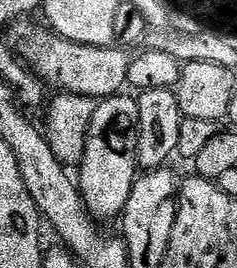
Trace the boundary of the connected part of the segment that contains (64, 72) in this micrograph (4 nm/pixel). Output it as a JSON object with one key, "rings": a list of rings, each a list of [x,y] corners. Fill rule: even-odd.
{"rings":[[[41,27],[23,38],[20,56],[43,85],[50,87],[51,84],[59,93],[71,92],[74,95],[90,96],[94,101],[117,96],[127,87],[128,66],[132,59],[129,51],[117,46],[84,46],[80,42],[58,36],[49,27]]]}

